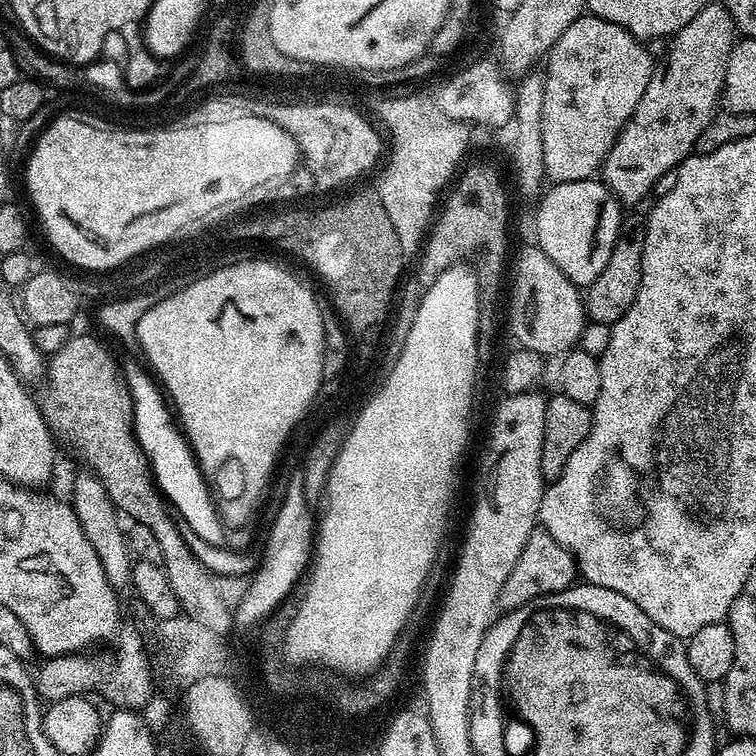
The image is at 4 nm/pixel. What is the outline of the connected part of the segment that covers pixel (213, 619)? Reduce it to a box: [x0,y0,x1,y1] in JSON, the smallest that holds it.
[38,335,234,634]

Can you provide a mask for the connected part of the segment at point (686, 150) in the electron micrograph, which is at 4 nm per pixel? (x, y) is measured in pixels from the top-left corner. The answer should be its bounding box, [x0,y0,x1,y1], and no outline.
[602,2,738,206]

